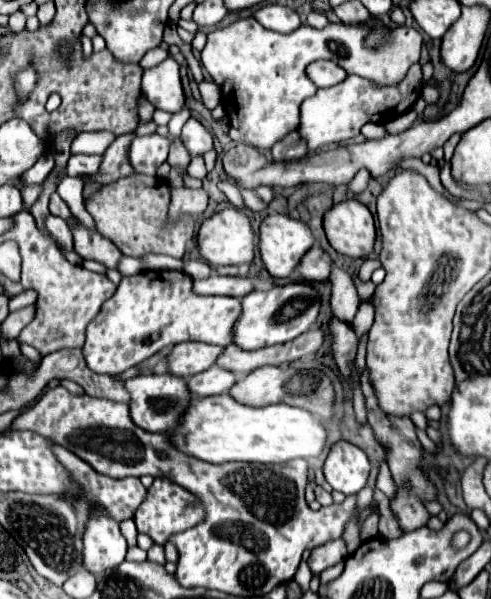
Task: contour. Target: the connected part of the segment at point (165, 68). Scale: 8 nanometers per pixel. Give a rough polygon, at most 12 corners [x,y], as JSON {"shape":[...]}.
{"shape":[[173,56],[143,72],[141,92],[169,114],[185,106]]}

